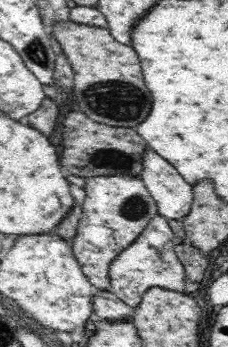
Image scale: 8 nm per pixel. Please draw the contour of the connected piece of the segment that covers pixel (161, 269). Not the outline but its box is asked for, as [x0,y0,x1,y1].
[110,214,187,308]

